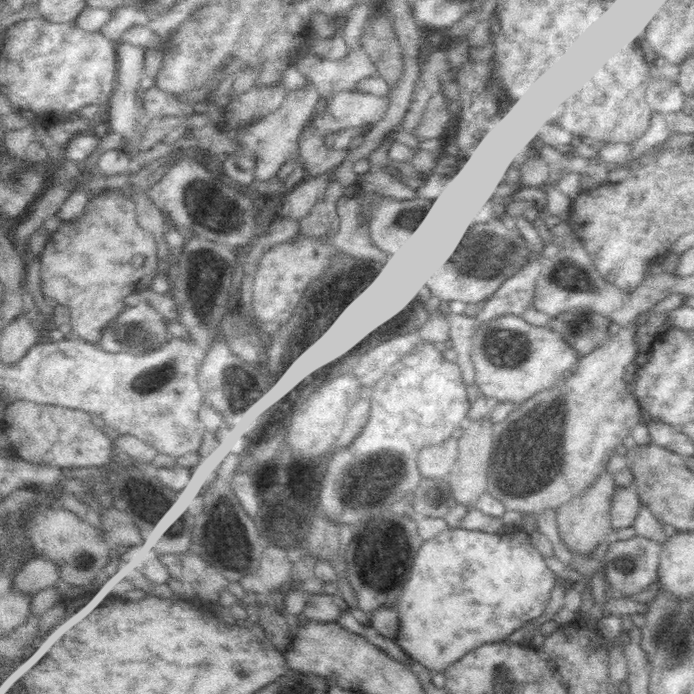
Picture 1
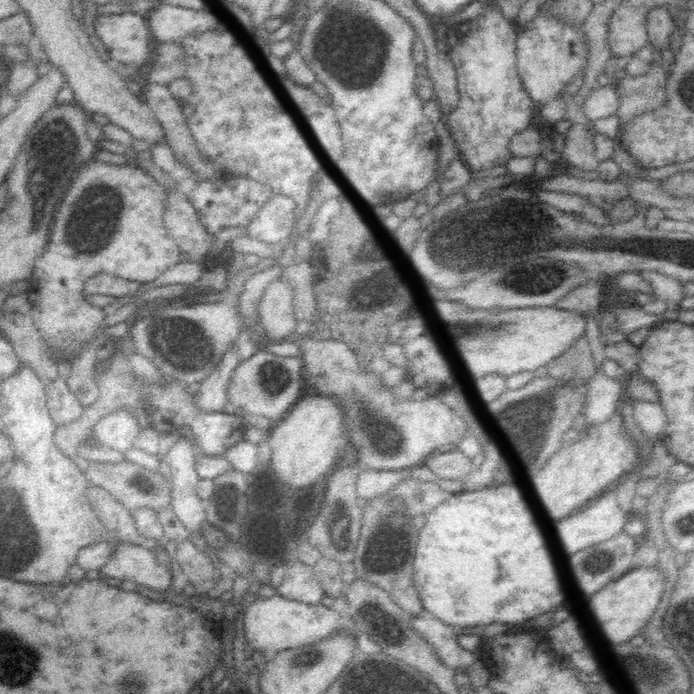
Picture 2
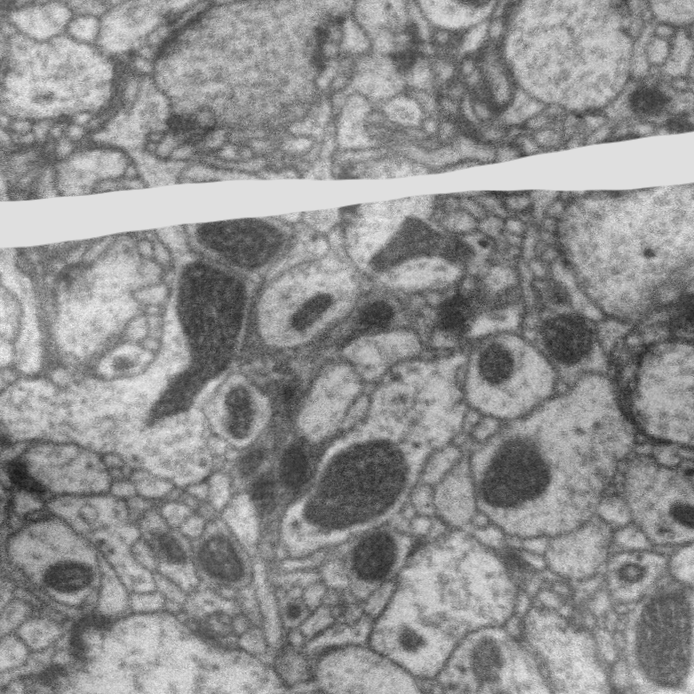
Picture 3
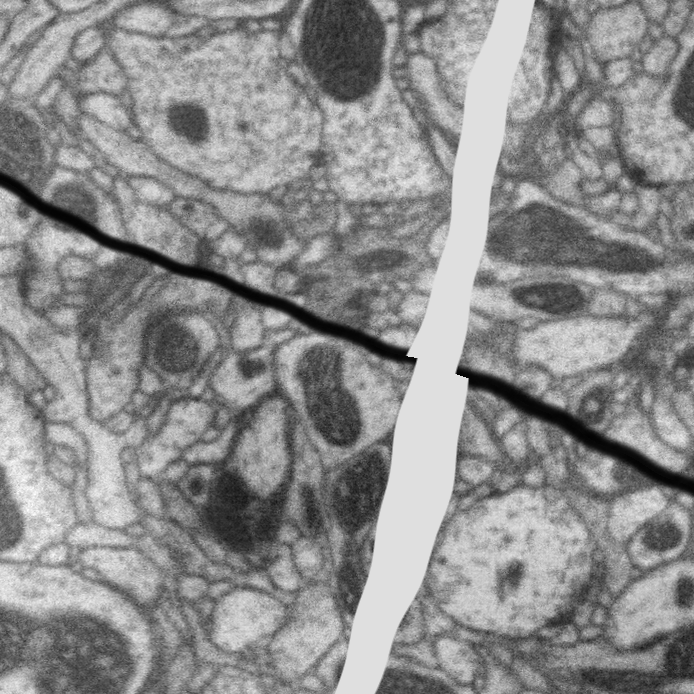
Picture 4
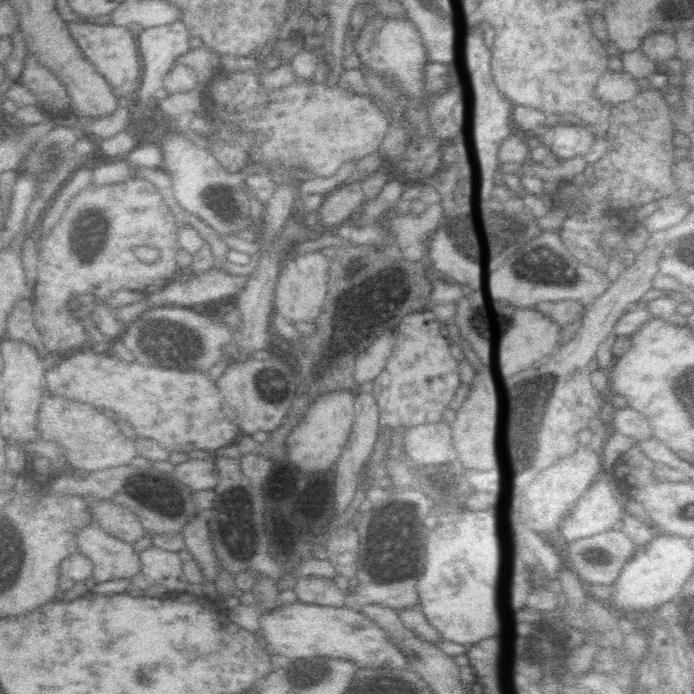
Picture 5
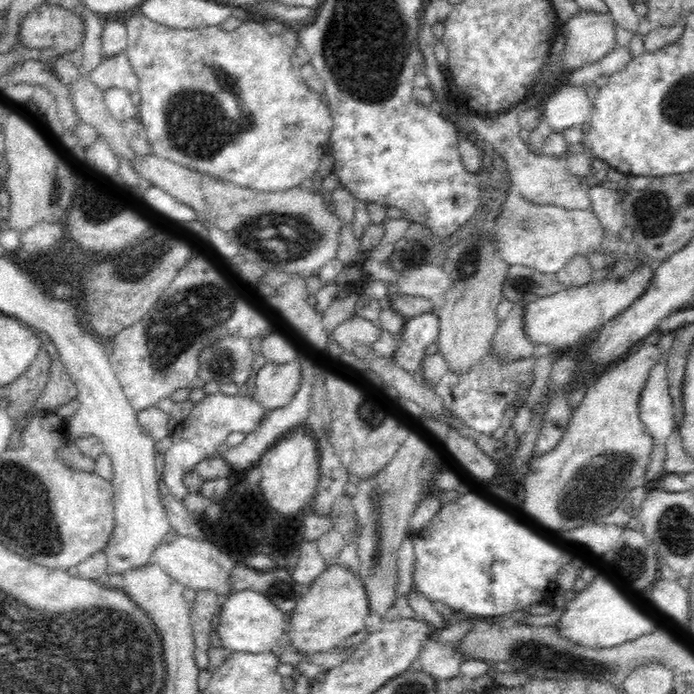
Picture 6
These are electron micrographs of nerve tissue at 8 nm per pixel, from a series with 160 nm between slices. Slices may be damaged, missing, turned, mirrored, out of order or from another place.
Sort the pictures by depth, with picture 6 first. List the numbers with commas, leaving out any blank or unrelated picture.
6, 4, 2, 5, 1, 3

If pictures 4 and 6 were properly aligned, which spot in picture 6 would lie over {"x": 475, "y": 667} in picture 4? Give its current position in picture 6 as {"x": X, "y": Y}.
{"x": 451, "y": 657}

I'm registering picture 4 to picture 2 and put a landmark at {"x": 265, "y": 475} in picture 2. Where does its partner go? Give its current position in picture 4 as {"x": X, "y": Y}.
{"x": 235, "y": 463}

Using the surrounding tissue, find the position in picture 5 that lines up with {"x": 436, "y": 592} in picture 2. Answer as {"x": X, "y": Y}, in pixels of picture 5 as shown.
{"x": 445, "y": 601}

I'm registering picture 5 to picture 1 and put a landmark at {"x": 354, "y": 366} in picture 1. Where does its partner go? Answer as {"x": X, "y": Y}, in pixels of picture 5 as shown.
{"x": 360, "y": 356}

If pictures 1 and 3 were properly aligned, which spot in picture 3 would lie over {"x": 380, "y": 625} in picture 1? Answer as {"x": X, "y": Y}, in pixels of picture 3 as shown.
{"x": 370, "y": 621}

